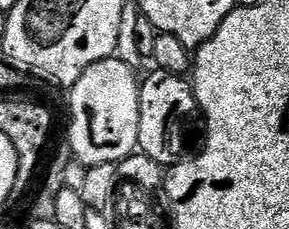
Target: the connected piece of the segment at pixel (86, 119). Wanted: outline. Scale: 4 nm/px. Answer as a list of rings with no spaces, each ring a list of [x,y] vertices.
[[[113,56],[86,68],[70,88],[72,127],[68,130],[68,142],[76,153],[73,154],[75,161],[84,163],[86,167],[107,162],[118,164],[137,149],[140,82],[136,74],[133,67]]]

